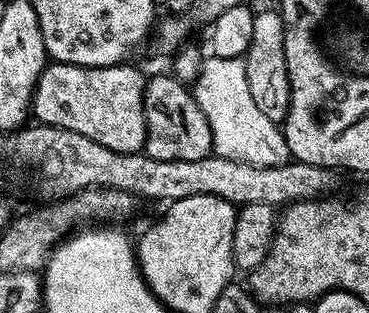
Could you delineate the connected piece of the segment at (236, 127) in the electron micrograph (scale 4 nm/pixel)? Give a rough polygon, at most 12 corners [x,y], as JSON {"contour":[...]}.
{"contour":[[206,57],[191,93],[216,157],[291,161],[251,100],[244,58]]}

